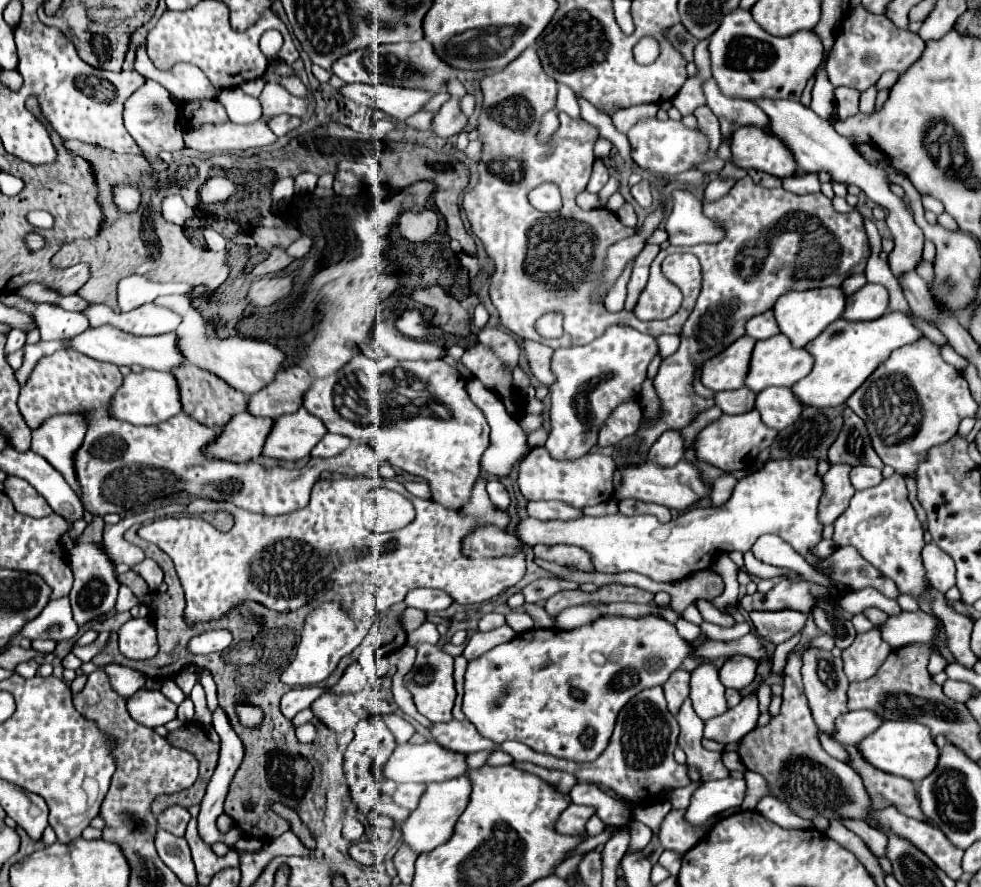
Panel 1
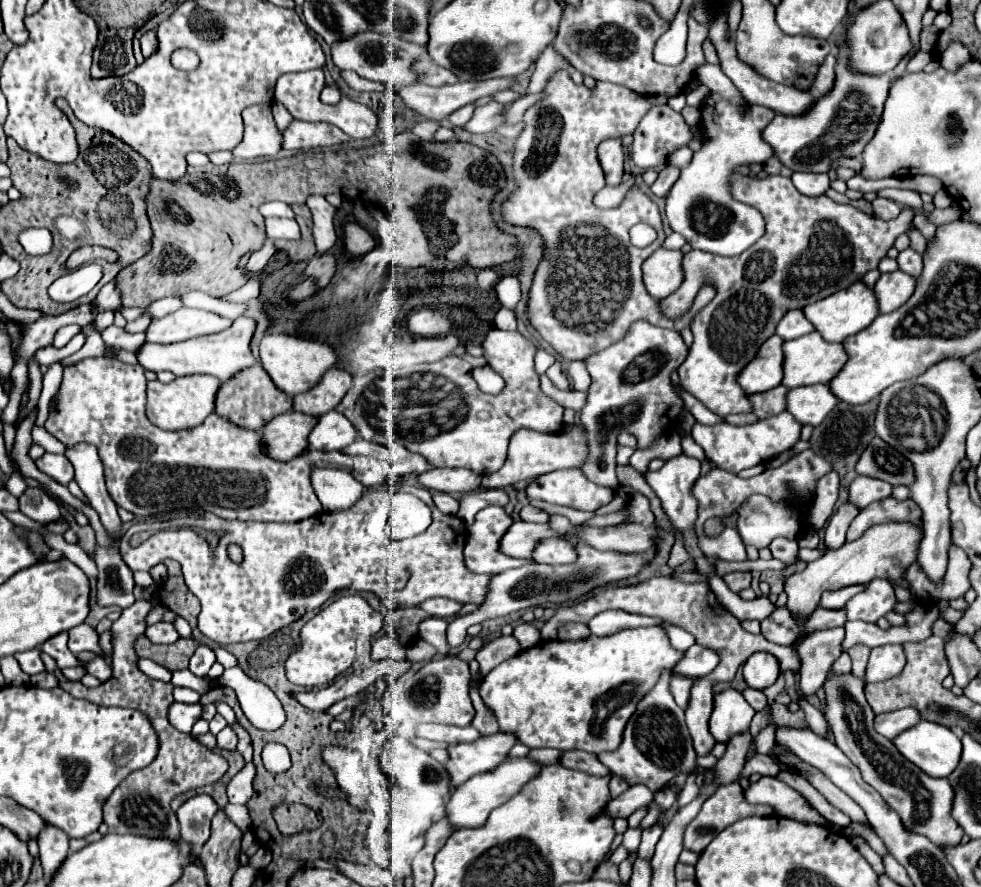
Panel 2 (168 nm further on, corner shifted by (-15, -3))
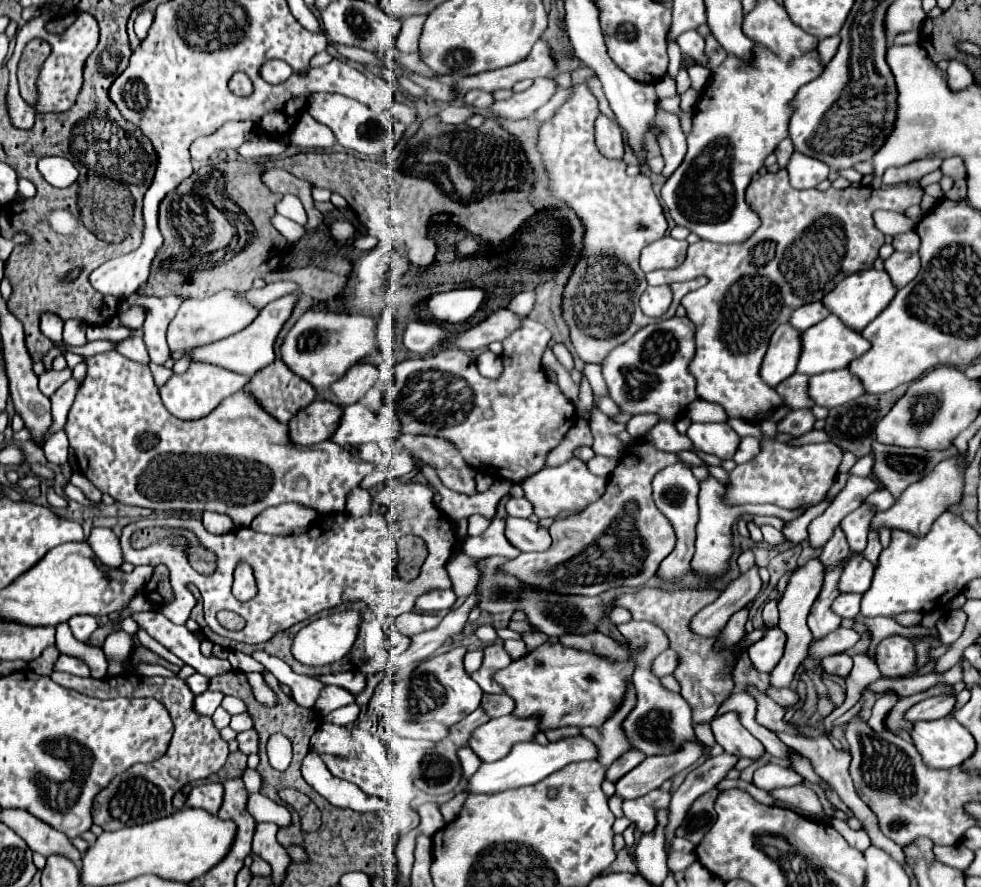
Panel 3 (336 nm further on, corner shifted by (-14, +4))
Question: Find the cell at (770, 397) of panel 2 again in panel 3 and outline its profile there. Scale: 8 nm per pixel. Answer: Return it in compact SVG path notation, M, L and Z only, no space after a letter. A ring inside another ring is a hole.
M793 373L789 379L779 383L775 389L785 399L785 405L791 409L811 409L815 403L807 397L809 377L803 373Z

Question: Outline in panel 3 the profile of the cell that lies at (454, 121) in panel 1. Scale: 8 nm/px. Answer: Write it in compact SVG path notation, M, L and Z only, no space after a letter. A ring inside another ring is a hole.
M551 77L535 79L535 83L523 91L515 93L507 101L495 101L491 105L491 115L499 119L525 119L531 117L539 107L543 107L557 91L557 83Z

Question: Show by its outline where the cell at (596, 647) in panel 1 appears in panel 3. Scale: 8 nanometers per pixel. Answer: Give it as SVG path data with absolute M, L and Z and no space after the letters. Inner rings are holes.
M543 643L519 661L501 669L495 675L507 695L515 699L515 715L541 717L541 731L557 727L601 727L621 705L627 691L627 679L633 675L635 661L629 653L627 663L611 663L593 653L583 653L561 643Z

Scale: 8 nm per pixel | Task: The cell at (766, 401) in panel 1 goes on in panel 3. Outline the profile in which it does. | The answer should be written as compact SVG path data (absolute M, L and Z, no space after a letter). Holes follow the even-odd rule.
M847 367L831 373L813 375L809 381L809 395L821 407L837 407L865 393L863 383Z

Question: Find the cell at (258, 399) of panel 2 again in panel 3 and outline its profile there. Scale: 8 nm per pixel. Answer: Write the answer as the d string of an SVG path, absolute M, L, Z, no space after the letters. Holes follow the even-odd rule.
M281 359L253 375L245 389L251 389L255 399L281 423L289 423L295 413L305 409L317 397L315 387L291 373Z

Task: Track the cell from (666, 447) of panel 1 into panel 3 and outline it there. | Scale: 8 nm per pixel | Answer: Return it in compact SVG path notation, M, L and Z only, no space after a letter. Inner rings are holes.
M675 463L665 469L661 469L655 479L653 479L653 499L659 511L673 523L675 533L677 533L677 545L673 553L661 561L661 567L657 575L661 577L663 583L675 585L679 583L685 573L691 569L691 557L695 551L695 525L699 519L699 505L697 505L697 495L699 495L699 481L691 475L691 469L685 463Z

